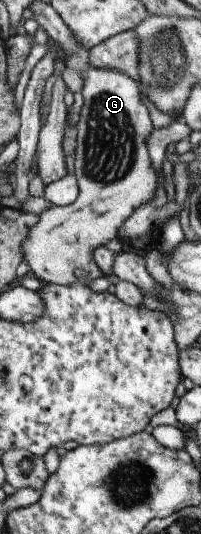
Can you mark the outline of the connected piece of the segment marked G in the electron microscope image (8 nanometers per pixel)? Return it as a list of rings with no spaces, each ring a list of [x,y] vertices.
[[[91,67],[81,74],[85,81],[81,91],[85,104],[81,109],[81,119],[76,125],[77,200],[69,206],[47,207],[38,215],[37,224],[33,225],[21,245],[22,259],[35,274],[35,278],[43,284],[67,286],[76,283],[79,277],[75,275],[75,269],[87,274],[81,278],[83,283],[89,284],[95,279],[102,278],[104,274],[95,264],[92,254],[100,246],[105,246],[111,239],[117,237],[121,225],[137,207],[151,202],[157,189],[157,175],[152,169],[152,161],[146,147],[146,139],[154,128],[148,108],[142,103],[139,82],[118,70]]]

